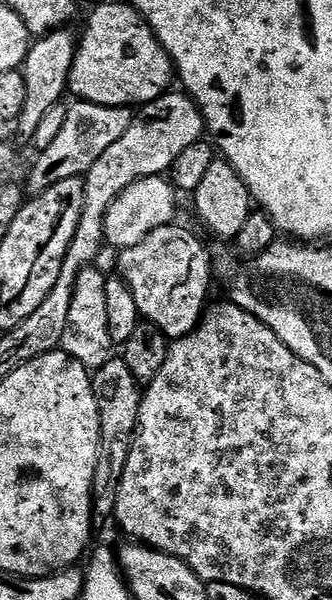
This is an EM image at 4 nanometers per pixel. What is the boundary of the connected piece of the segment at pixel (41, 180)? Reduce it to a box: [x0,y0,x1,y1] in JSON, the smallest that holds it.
[25,100,133,195]

